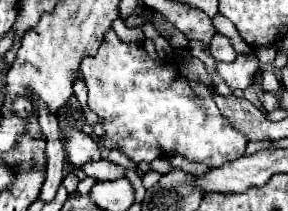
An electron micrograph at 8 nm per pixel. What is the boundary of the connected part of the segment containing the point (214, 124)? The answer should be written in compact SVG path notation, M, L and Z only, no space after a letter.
M108 30L96 56L86 56L80 70L88 86L88 106L102 120L102 146L108 150L118 146L134 164L180 154L216 168L224 164L224 156L236 160L244 154L246 138L224 124L226 118L214 102L212 76L198 58L190 58L190 74L182 76L174 64L152 60L140 42L126 44L114 30Z

